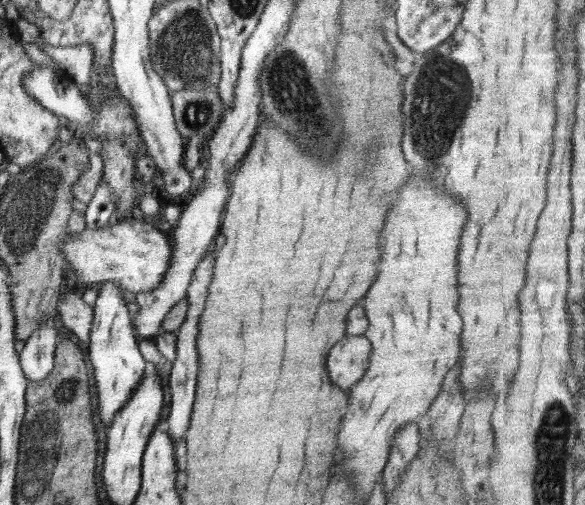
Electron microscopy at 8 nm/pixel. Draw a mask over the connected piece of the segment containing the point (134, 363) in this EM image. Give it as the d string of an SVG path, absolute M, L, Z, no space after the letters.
M101 281L97 285L99 294L93 309L92 328L89 338L89 361L93 365L93 379L99 399L99 417L105 427L111 427L119 409L131 399L139 381L149 371L149 363L139 350L133 328L133 319L121 293L124 290L113 281Z

